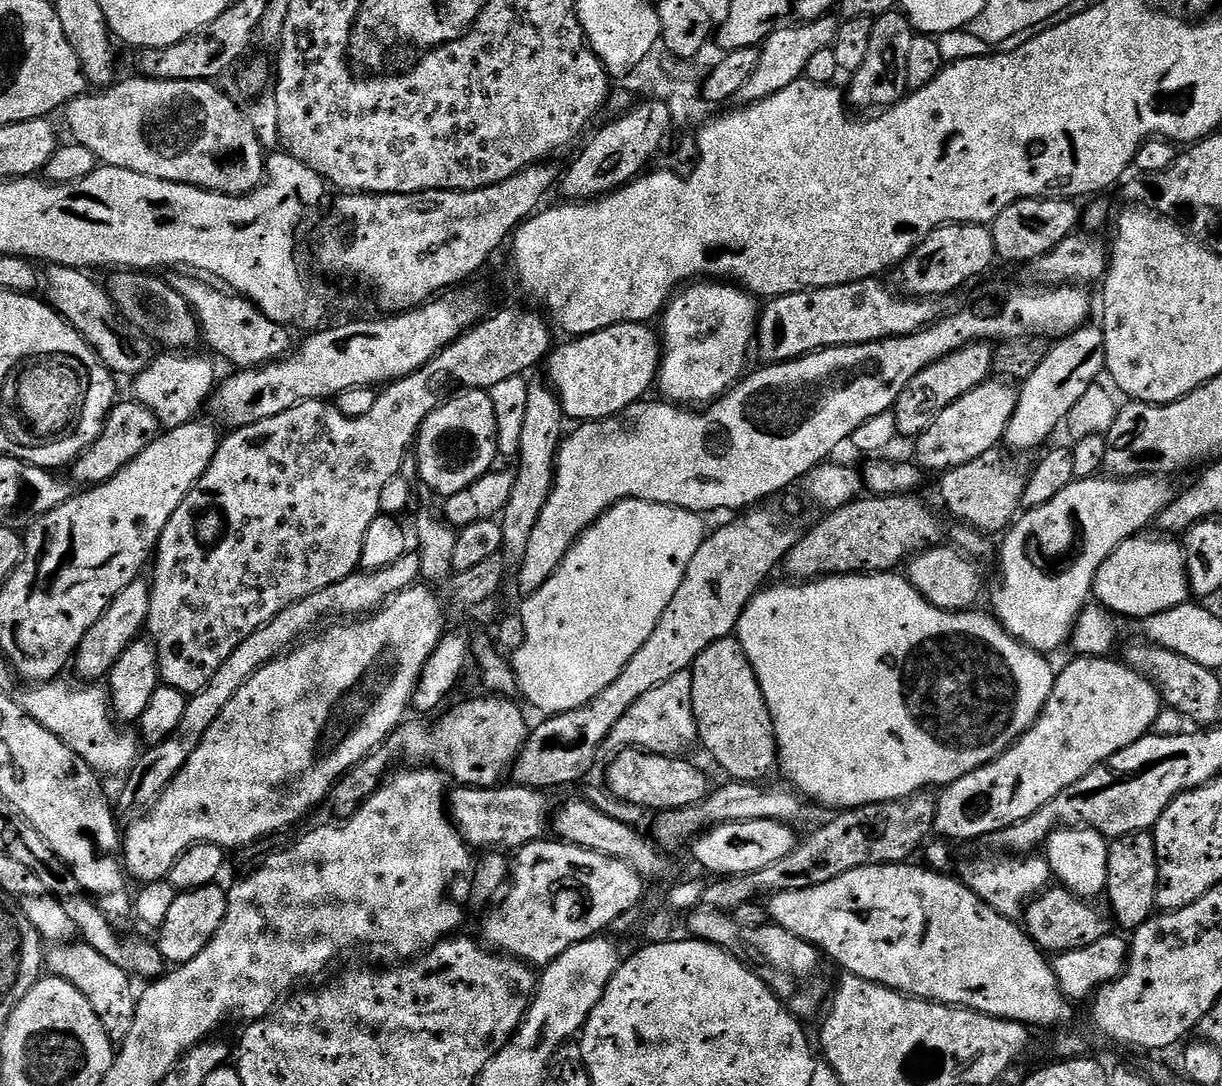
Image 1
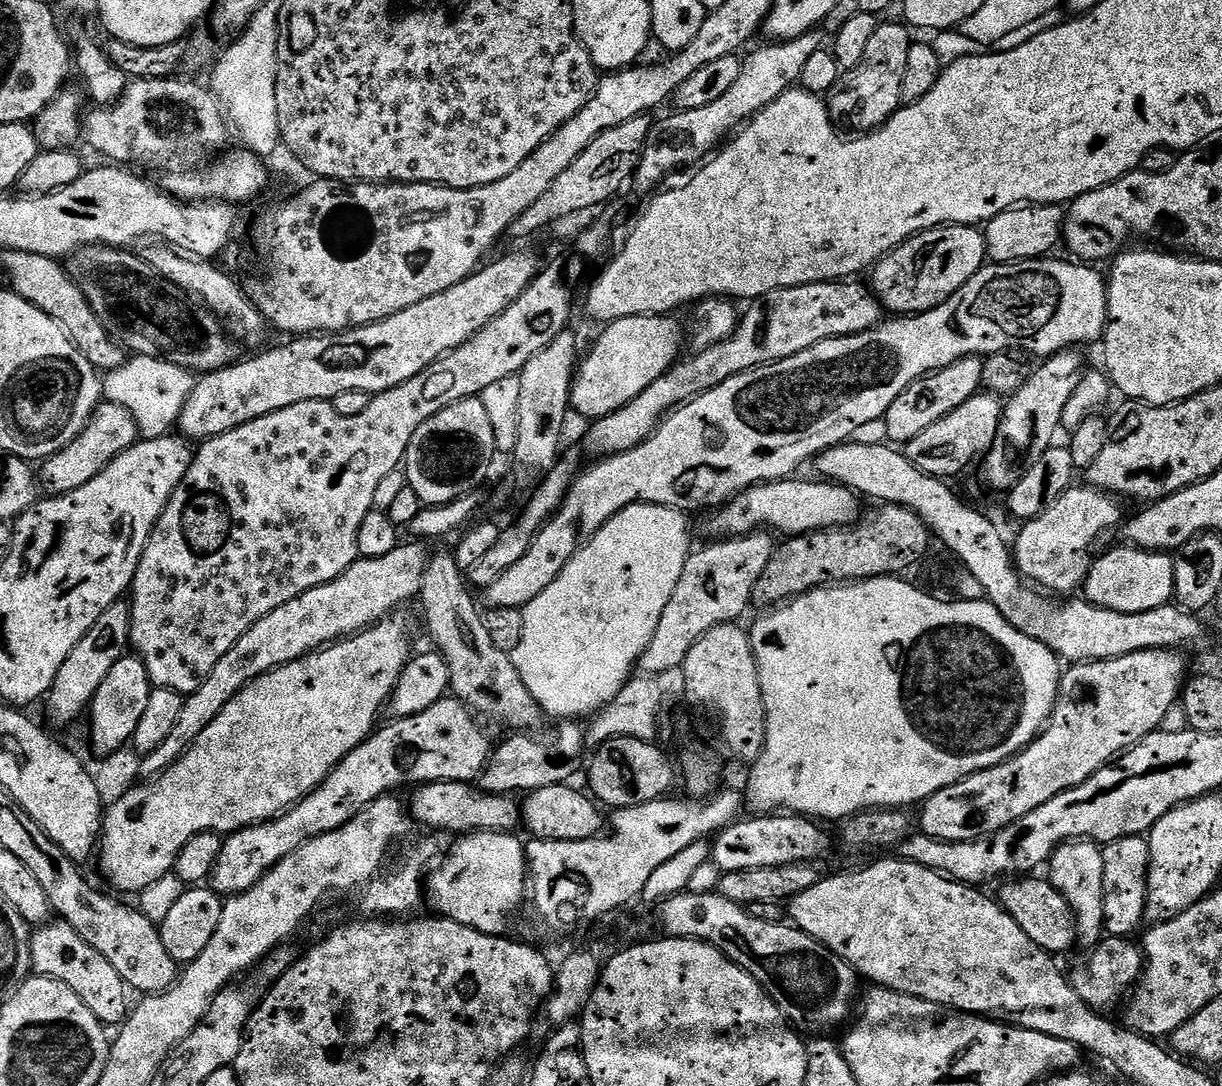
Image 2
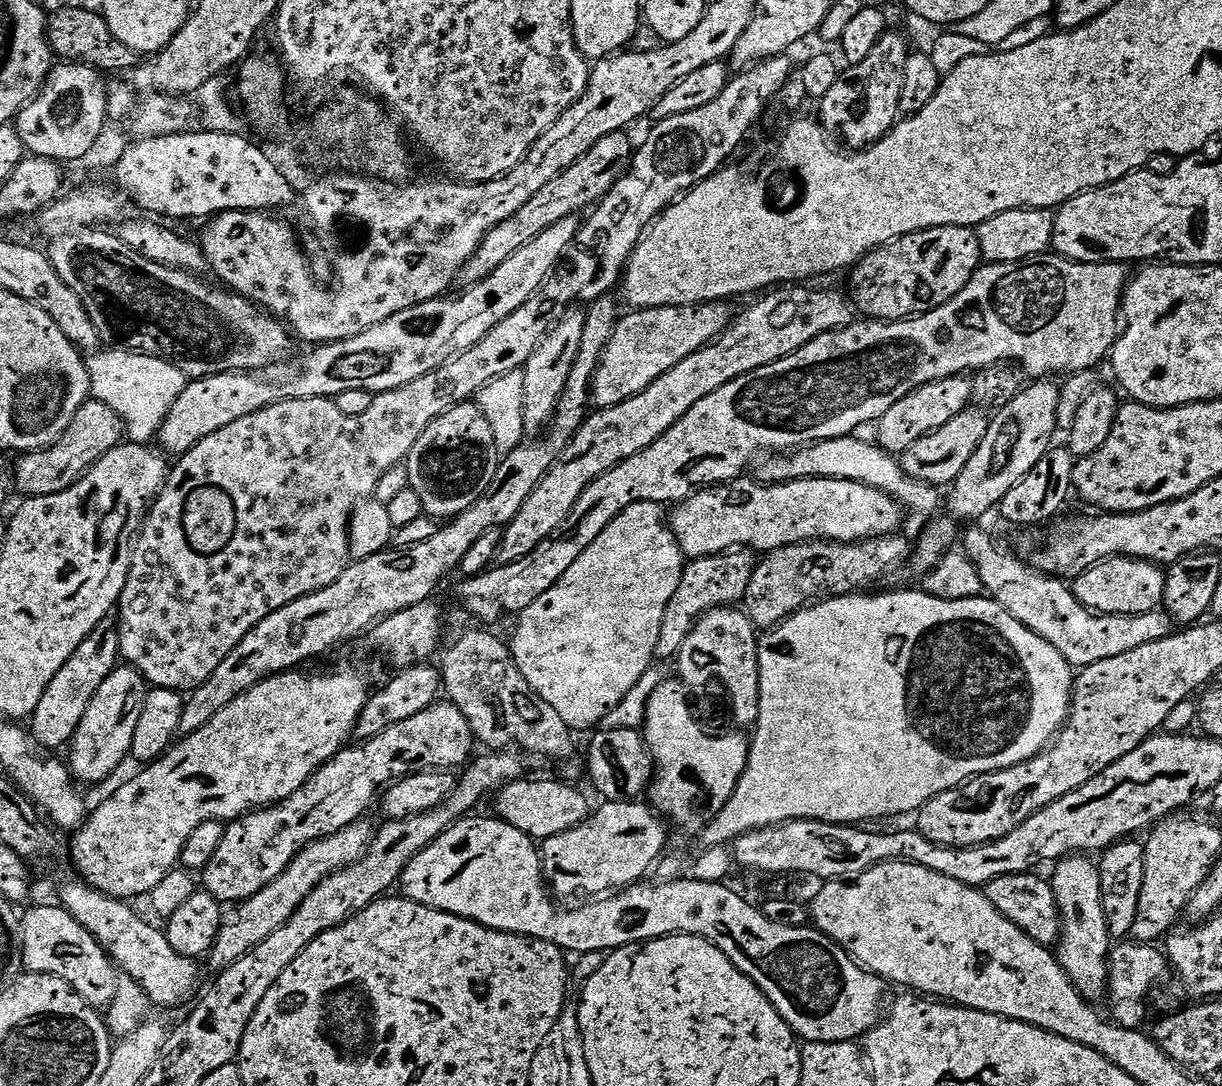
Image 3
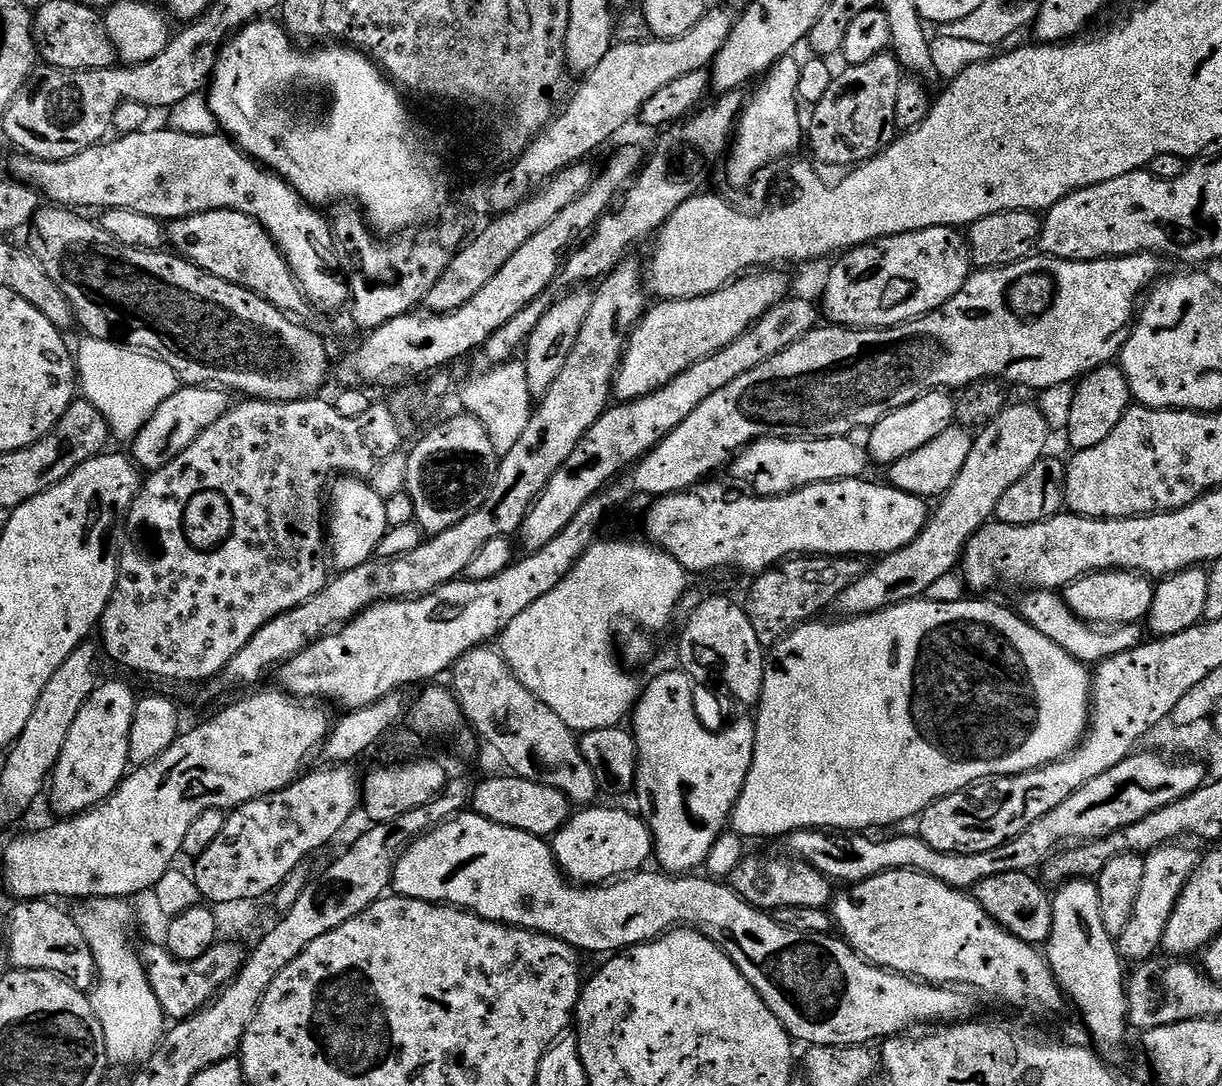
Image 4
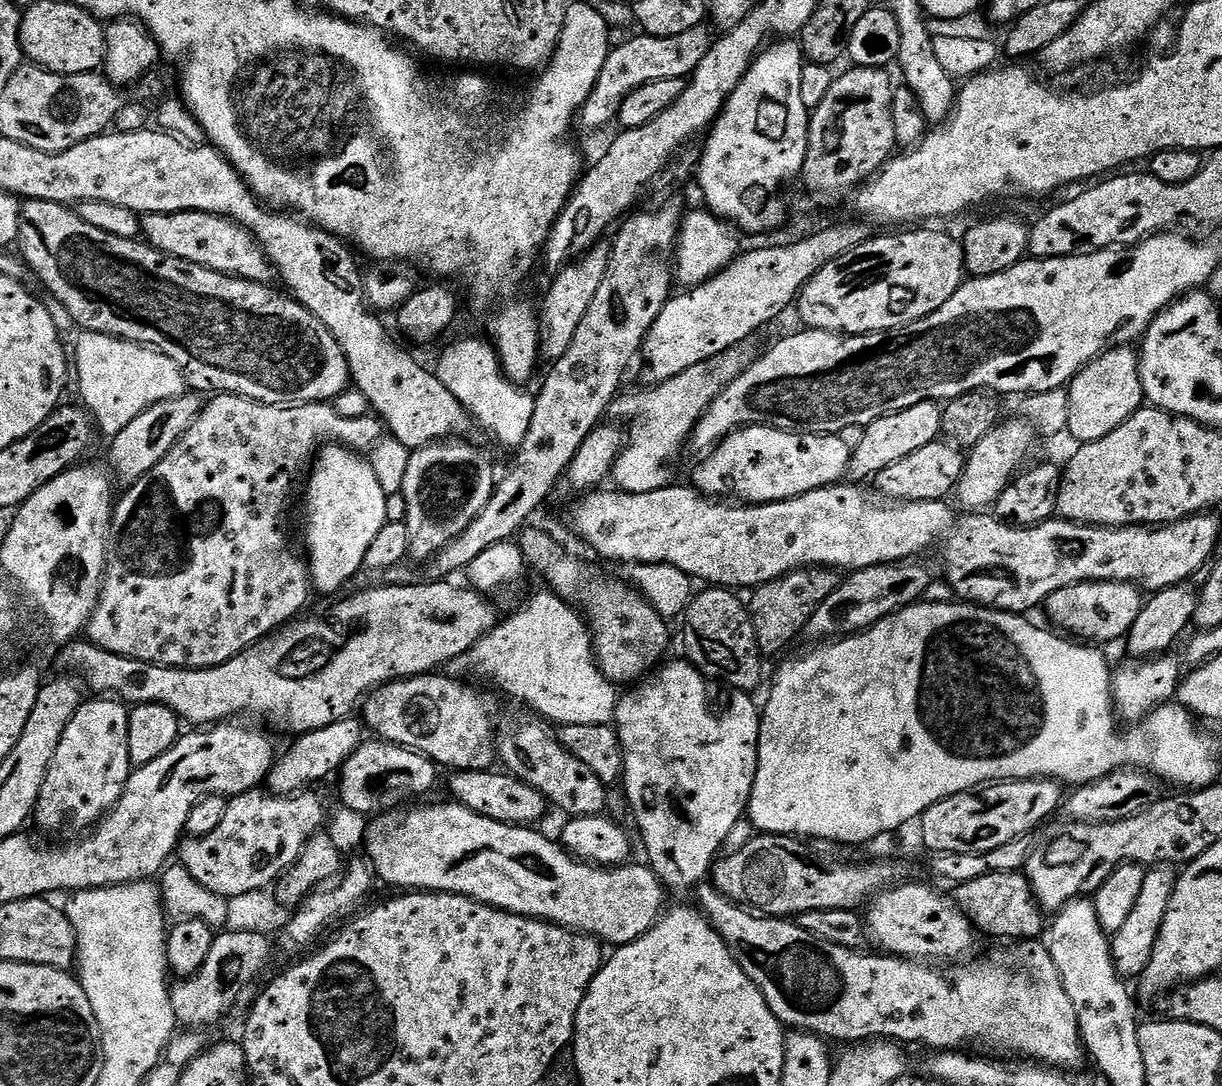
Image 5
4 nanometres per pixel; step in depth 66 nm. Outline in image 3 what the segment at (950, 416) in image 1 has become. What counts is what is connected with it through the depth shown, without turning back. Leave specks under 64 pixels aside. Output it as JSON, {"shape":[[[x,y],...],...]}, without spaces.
{"shape":[[[970,406],[958,418],[950,418],[946,426],[938,426],[936,432],[926,434],[926,438],[918,438],[910,450],[899,453],[898,459],[902,470],[910,474],[910,478],[918,478],[927,484],[950,486],[966,470],[966,462],[974,458],[974,450],[978,450],[978,442],[986,438],[986,430],[990,416],[987,411]]]}

